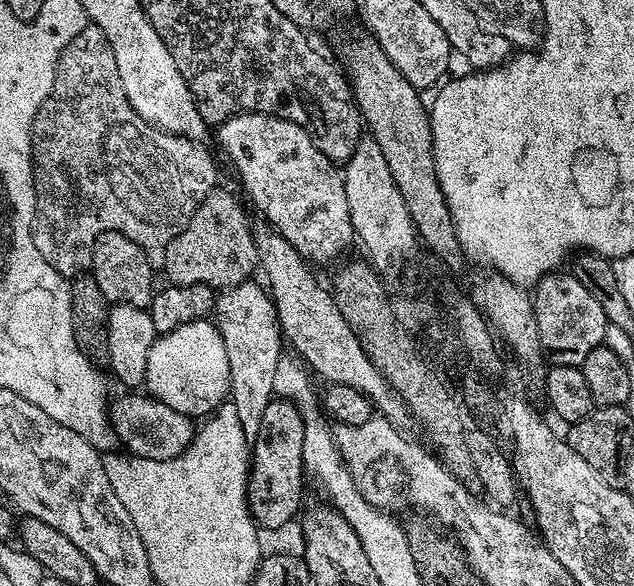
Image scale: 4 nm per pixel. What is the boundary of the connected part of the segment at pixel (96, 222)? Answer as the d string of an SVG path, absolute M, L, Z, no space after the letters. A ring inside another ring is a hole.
M93 25L81 29L81 33L77 33L77 37L73 37L73 41L69 41L69 45L61 53L55 70L53 89L49 93L49 97L45 97L31 126L31 166L35 177L35 226L32 227L31 232L37 253L41 253L41 257L45 257L45 261L49 261L49 265L53 265L53 269L57 269L59 275L74 277L84 274L91 266L93 241L106 231L123 231L125 237L137 241L137 245L141 245L141 249L147 251L147 256L151 258L152 264L162 264L163 251L169 245L169 241L173 237L177 237L177 233L181 233L185 229L185 225L189 225L189 221L195 210L201 205L201 201L205 201L207 194L216 190L217 187L215 165L199 148L202 146L196 140L176 138L174 140L175 150L167 142L169 139L164 132L151 126L150 123L146 123L133 109L133 105L129 105L129 97L125 97L125 85L121 85L121 73L117 73L117 57L113 57L113 49L109 45L109 41L105 41L105 33L101 33L101 29L97 29Z

